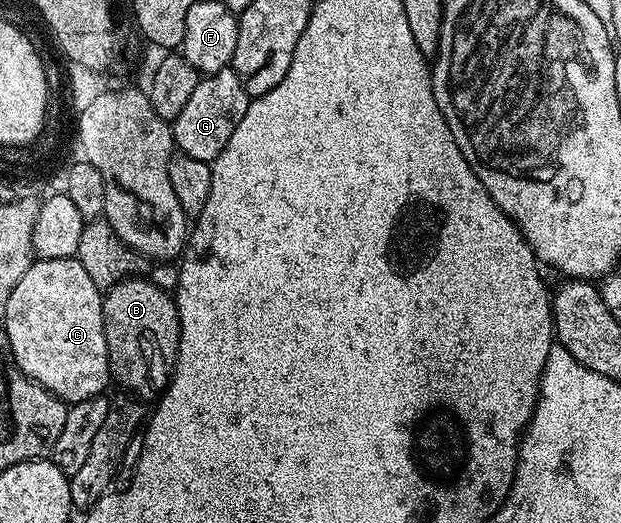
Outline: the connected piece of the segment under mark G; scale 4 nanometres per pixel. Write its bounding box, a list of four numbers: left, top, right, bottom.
[170,68,249,164]

